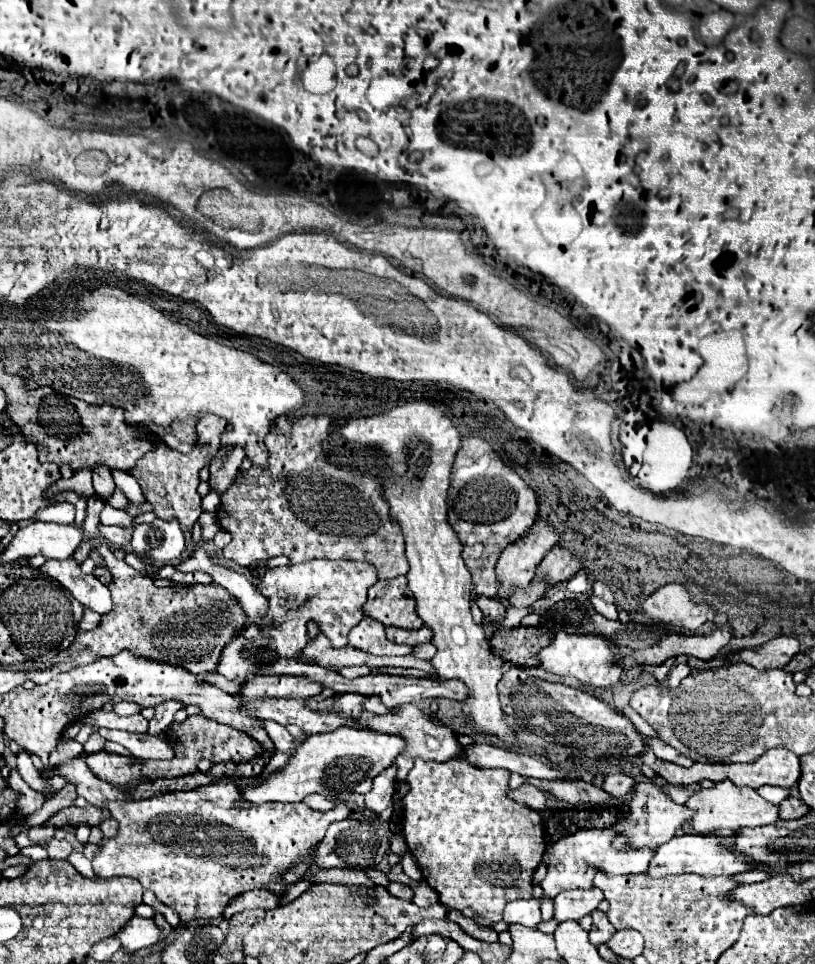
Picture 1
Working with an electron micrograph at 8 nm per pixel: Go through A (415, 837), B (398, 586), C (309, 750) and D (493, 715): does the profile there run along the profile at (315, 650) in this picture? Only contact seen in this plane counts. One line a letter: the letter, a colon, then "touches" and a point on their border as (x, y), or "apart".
A: apart
B: apart
C: apart
D: touches (433, 667)

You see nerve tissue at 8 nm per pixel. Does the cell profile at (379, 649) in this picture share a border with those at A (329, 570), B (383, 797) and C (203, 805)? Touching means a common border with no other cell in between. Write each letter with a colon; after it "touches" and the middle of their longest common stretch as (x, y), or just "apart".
A: touches (351, 629)
B: apart
C: apart

